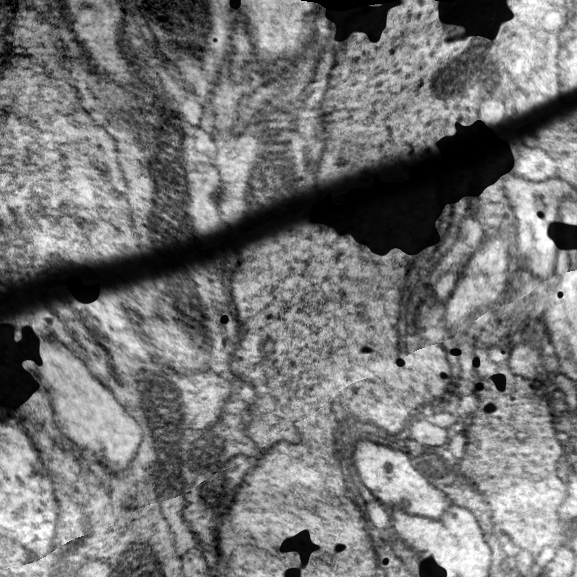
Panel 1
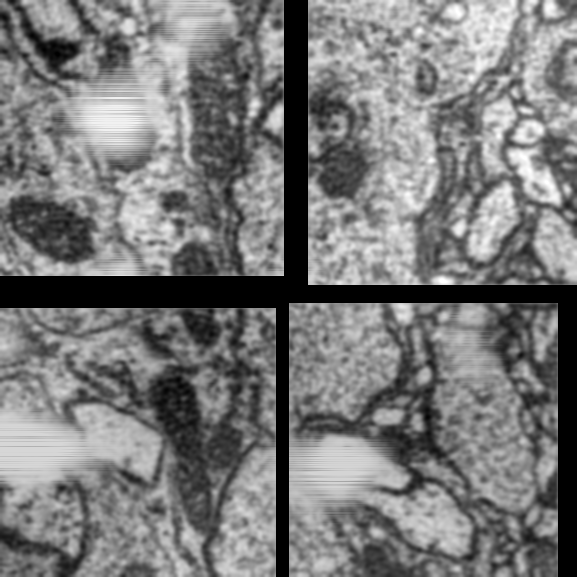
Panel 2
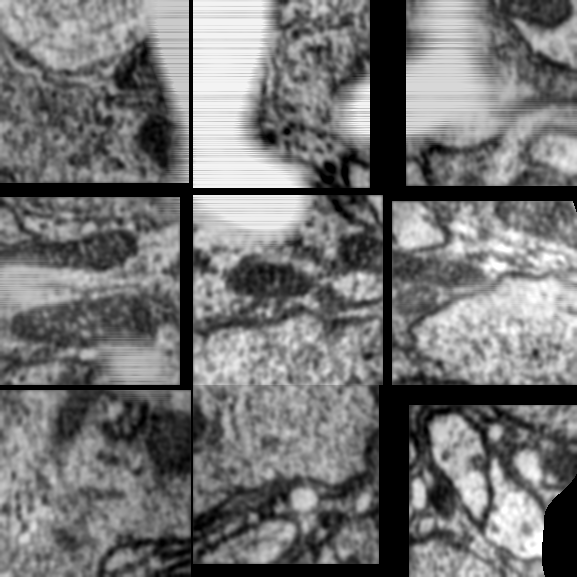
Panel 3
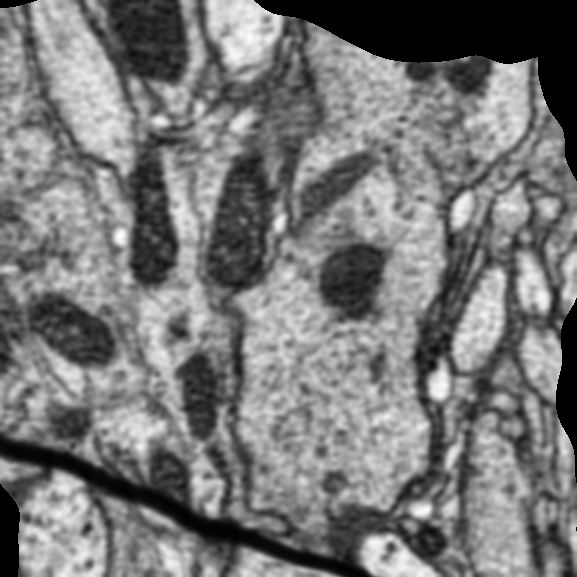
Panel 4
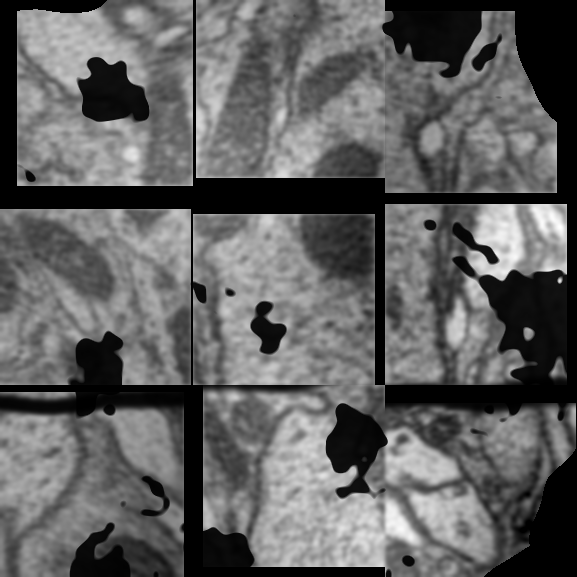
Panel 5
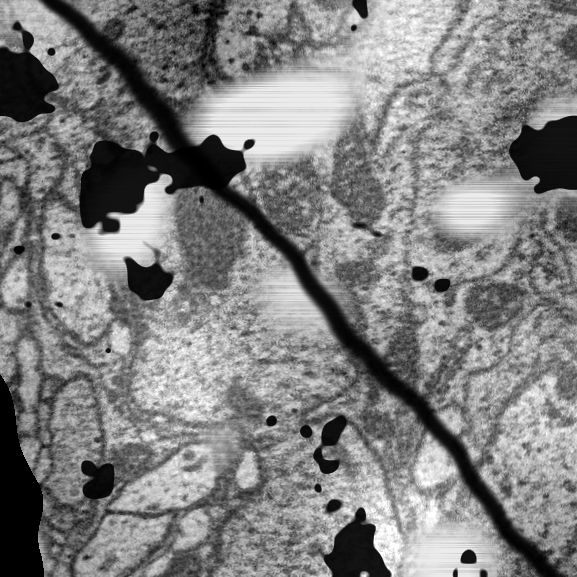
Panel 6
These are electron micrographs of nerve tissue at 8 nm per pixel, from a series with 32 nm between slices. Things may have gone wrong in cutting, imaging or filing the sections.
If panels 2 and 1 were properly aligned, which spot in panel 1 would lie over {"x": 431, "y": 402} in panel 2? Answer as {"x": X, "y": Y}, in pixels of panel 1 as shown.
{"x": 472, "y": 430}

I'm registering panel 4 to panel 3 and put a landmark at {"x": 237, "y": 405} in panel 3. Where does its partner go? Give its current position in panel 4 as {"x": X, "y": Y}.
{"x": 334, "y": 342}

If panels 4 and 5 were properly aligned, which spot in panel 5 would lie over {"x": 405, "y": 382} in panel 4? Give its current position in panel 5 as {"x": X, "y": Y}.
{"x": 425, "y": 326}

